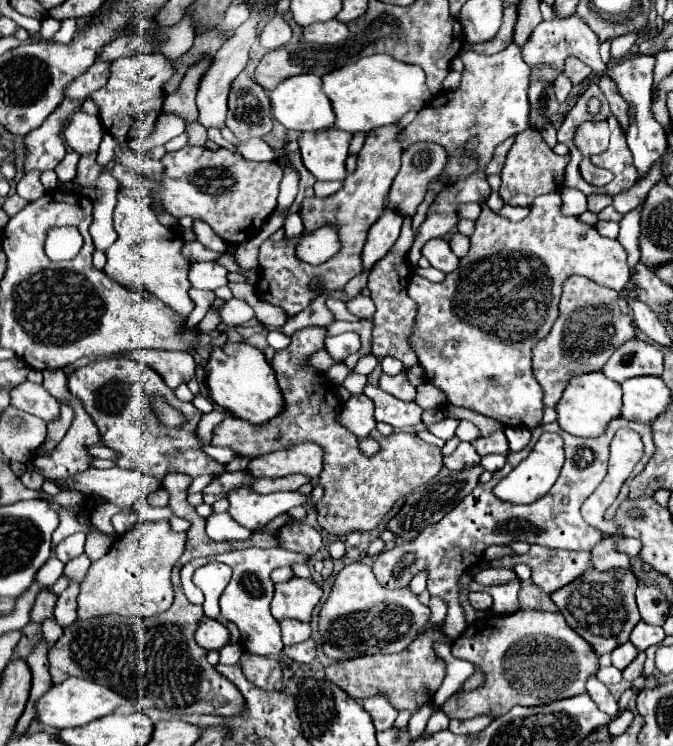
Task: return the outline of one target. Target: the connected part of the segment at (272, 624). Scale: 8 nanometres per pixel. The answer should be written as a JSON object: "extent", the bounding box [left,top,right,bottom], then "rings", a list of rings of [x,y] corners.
{"extent":[213,549,309,656],"rings":[[[243,549],[243,551],[229,551],[221,555],[213,555],[217,561],[227,563],[233,569],[233,577],[227,585],[227,589],[221,595],[221,617],[225,621],[233,621],[243,637],[245,649],[249,653],[270,656],[279,654],[284,645],[281,639],[279,623],[269,613],[269,603],[273,599],[273,581],[271,571],[285,565],[295,563],[309,563],[309,555],[293,553],[287,549]]]}

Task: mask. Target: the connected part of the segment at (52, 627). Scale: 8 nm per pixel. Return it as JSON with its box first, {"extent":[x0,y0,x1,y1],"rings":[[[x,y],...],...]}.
{"extent":[41,619,63,647],"rings":[[[55,619],[43,621],[41,629],[43,629],[43,637],[45,637],[45,641],[49,643],[49,647],[53,647],[53,645],[57,643],[57,639],[61,637],[61,633],[63,633],[63,629],[61,629],[61,627],[55,623]]]}

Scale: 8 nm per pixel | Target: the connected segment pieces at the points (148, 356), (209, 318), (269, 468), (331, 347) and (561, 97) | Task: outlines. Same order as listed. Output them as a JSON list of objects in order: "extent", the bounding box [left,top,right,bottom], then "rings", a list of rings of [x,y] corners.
[{"extent":[121,349,195,389],"rings":[[[137,349],[137,351],[123,351],[121,355],[141,361],[151,369],[155,369],[171,389],[175,389],[181,383],[187,383],[195,375],[195,359],[189,351]]]},{"extent":[197,299,225,333],"rings":[[[215,299],[213,301],[213,305],[211,305],[211,309],[207,311],[207,315],[203,317],[203,321],[197,325],[197,329],[201,331],[201,333],[211,333],[219,323],[221,323],[221,317],[219,317],[219,309],[225,305],[225,301],[223,299]]]},{"extent":[250,443,323,479],"rings":[[[315,443],[293,445],[289,449],[267,453],[250,461],[250,473],[255,478],[278,478],[283,475],[303,474],[309,479],[321,473],[323,449]]]},{"extent":[325,333,361,359],"rings":[[[341,333],[337,337],[327,337],[325,347],[333,359],[347,359],[351,353],[357,353],[361,347],[357,333]]]},{"extent":[554,73,572,103],"rings":[[[562,73],[556,79],[554,89],[555,89],[555,95],[557,97],[557,100],[560,103],[563,103],[566,100],[566,98],[568,97],[568,95],[572,89],[572,83]]]}]

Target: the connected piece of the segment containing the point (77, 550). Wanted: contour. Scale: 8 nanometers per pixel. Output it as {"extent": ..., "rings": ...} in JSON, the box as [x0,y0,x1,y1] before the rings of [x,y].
{"extent":[55,531,85,563],"rings":[[[77,531],[69,537],[65,537],[57,547],[55,547],[55,557],[63,563],[79,557],[83,553],[83,545],[85,545],[85,533]]]}

